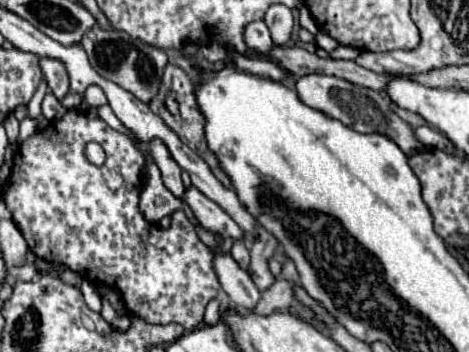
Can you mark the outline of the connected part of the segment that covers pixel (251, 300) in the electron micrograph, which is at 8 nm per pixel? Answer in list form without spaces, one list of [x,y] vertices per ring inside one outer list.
[[[214,251],[212,267],[216,269],[216,277],[218,277],[222,289],[228,293],[228,297],[232,299],[232,303],[236,307],[246,307],[246,309],[256,307],[256,303],[260,299],[260,291],[256,289],[248,271],[240,269],[240,265],[236,265],[236,261],[230,253]]]

